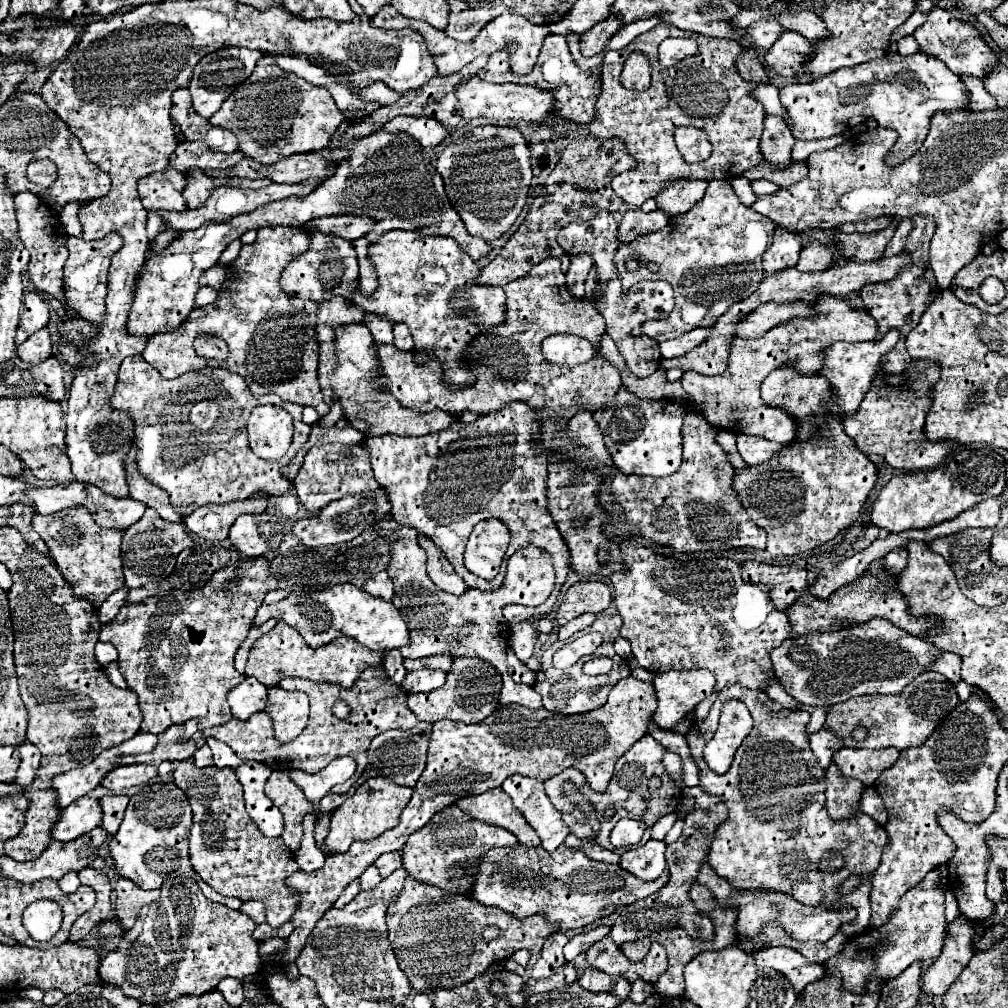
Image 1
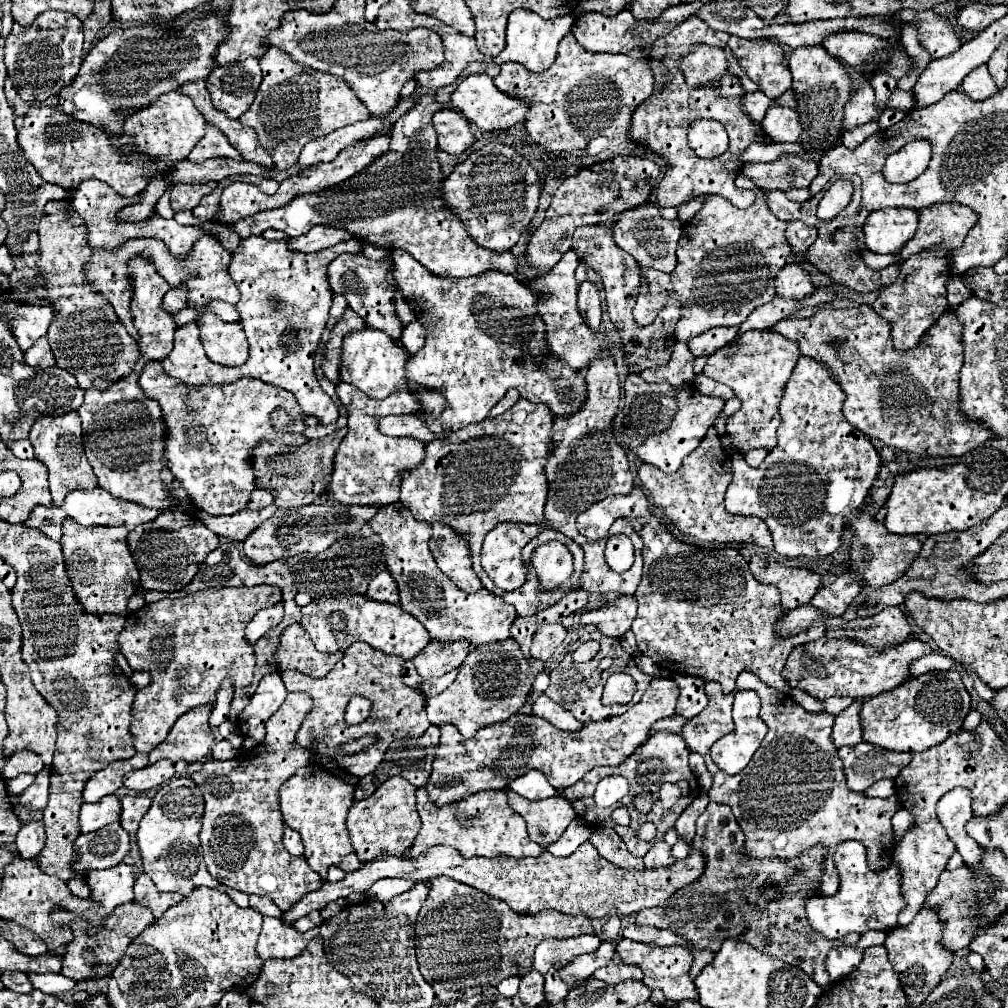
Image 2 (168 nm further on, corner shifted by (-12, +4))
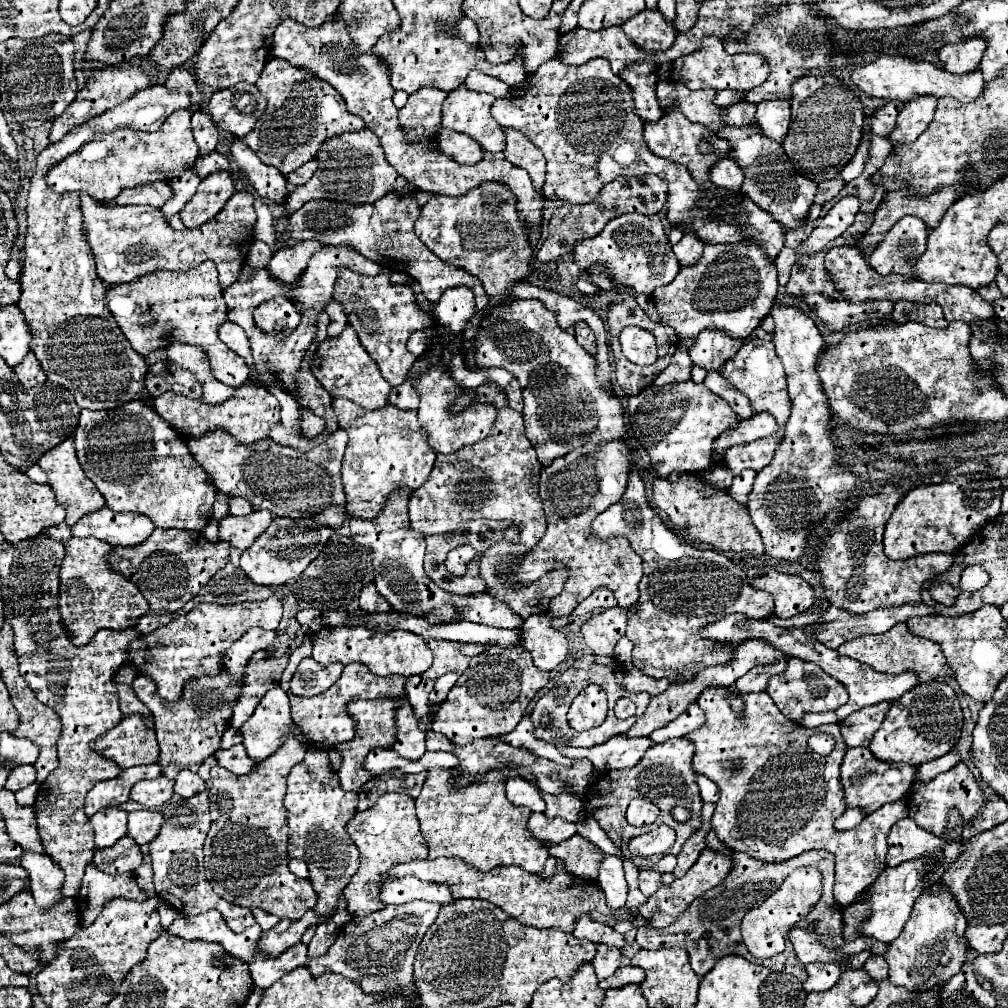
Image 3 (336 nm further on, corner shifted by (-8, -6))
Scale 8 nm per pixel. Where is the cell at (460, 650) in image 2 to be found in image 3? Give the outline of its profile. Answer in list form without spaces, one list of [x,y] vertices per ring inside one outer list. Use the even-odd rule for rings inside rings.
[[[428,640],[430,650],[434,652],[434,664],[422,674],[422,678],[436,680],[448,672],[462,674],[468,668],[472,656],[486,650],[482,644],[462,644],[448,640]]]

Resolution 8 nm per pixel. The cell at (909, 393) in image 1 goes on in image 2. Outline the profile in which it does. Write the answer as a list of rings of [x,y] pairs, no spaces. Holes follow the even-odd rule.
[[[858,306],[848,310],[820,310],[808,318],[790,318],[780,320],[772,330],[782,336],[796,340],[804,356],[814,358],[830,370],[830,376],[840,384],[846,394],[842,412],[846,420],[864,432],[868,438],[880,440],[888,446],[894,446],[904,452],[928,454],[928,456],[962,456],[968,450],[978,448],[990,438],[996,438],[992,430],[982,424],[972,422],[960,412],[960,368],[964,364],[962,348],[962,322],[952,310],[940,316],[920,338],[916,348],[898,352],[892,342],[892,324],[880,318],[872,306]]]

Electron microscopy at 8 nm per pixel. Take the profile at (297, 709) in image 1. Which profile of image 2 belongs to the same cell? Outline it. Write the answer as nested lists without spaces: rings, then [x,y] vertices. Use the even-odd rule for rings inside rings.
[[[290,692],[286,696],[286,702],[280,706],[280,710],[266,722],[266,735],[264,742],[256,746],[254,752],[240,752],[232,760],[208,760],[202,764],[200,772],[194,772],[190,778],[200,786],[204,800],[206,800],[206,812],[204,812],[204,824],[200,832],[202,840],[202,852],[204,862],[208,866],[208,872],[212,878],[220,880],[224,886],[246,892],[246,894],[260,894],[268,896],[282,912],[290,910],[302,896],[306,896],[312,890],[318,890],[324,882],[322,878],[312,872],[306,858],[294,858],[286,852],[282,844],[284,836],[284,822],[280,814],[280,800],[278,790],[288,780],[296,768],[308,766],[310,752],[306,748],[300,748],[296,744],[296,732],[304,720],[304,714],[308,712],[308,706],[312,700],[306,694]]]

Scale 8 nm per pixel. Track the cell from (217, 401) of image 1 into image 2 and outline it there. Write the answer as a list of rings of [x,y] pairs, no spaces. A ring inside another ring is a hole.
[[[150,362],[144,368],[144,376],[140,376],[140,386],[144,394],[148,394],[148,398],[156,400],[162,406],[164,422],[168,426],[166,458],[170,462],[172,474],[182,482],[194,506],[206,514],[212,514],[212,516],[236,514],[242,508],[246,508],[250,492],[254,490],[254,470],[252,470],[250,454],[256,444],[264,440],[284,440],[292,444],[306,442],[306,438],[302,436],[306,426],[302,422],[302,412],[298,408],[294,394],[282,388],[276,388],[272,384],[264,384],[262,380],[242,378],[240,382],[234,382],[232,386],[188,386],[168,376],[160,362]],[[274,410],[284,410],[292,418],[292,426],[286,432],[274,432],[272,428],[266,426]]]

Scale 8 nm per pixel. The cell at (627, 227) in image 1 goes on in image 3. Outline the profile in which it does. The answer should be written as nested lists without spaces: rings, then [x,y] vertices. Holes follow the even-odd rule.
[[[622,214],[610,220],[604,230],[588,240],[580,240],[574,248],[574,260],[580,270],[592,262],[602,262],[620,284],[628,284],[638,294],[652,294],[654,288],[670,284],[680,270],[680,264],[672,252],[672,244],[660,224],[660,218],[646,216],[638,222],[638,214]]]

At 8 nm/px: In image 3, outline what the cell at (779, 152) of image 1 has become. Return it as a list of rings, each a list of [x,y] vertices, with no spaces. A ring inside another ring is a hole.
[[[772,100],[760,102],[756,106],[756,124],[770,140],[782,142],[788,134],[790,124],[790,102],[788,100]]]

